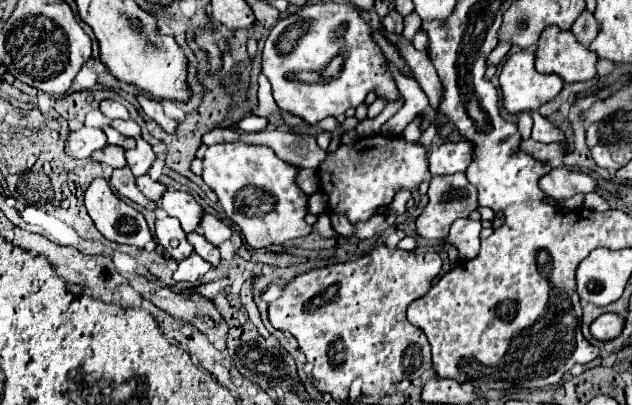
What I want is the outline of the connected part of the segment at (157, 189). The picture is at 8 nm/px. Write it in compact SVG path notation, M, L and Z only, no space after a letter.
M141 176L141 178L137 178L137 186L139 186L139 190L141 190L149 200L153 200L153 202L159 202L161 196L163 196L163 192L167 190L163 184L153 182L149 176Z

